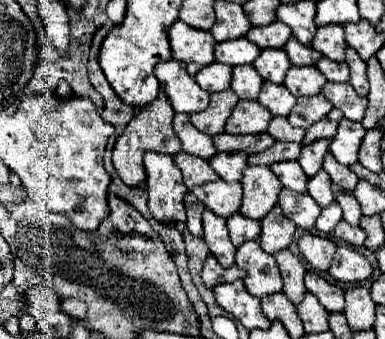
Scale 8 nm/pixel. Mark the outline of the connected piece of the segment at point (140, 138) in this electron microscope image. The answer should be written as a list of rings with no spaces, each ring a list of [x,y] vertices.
[[[163,86],[159,88],[159,96],[149,104],[143,106],[133,120],[127,124],[125,132],[117,138],[115,150],[113,150],[113,166],[119,174],[119,178],[127,184],[127,186],[139,186],[145,182],[145,166],[143,166],[143,154],[149,150],[155,152],[165,152],[165,154],[177,154],[181,150],[181,142],[173,130],[173,108],[167,102],[167,94],[163,94]]]

